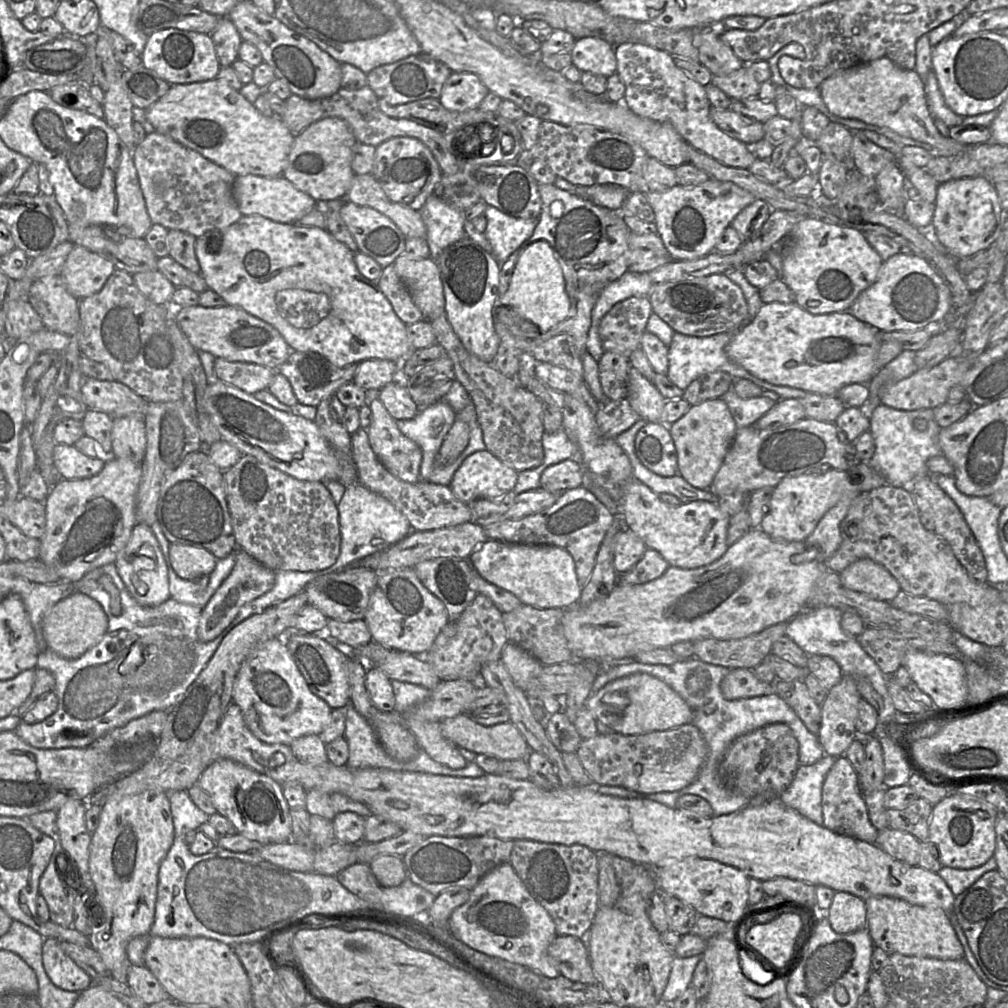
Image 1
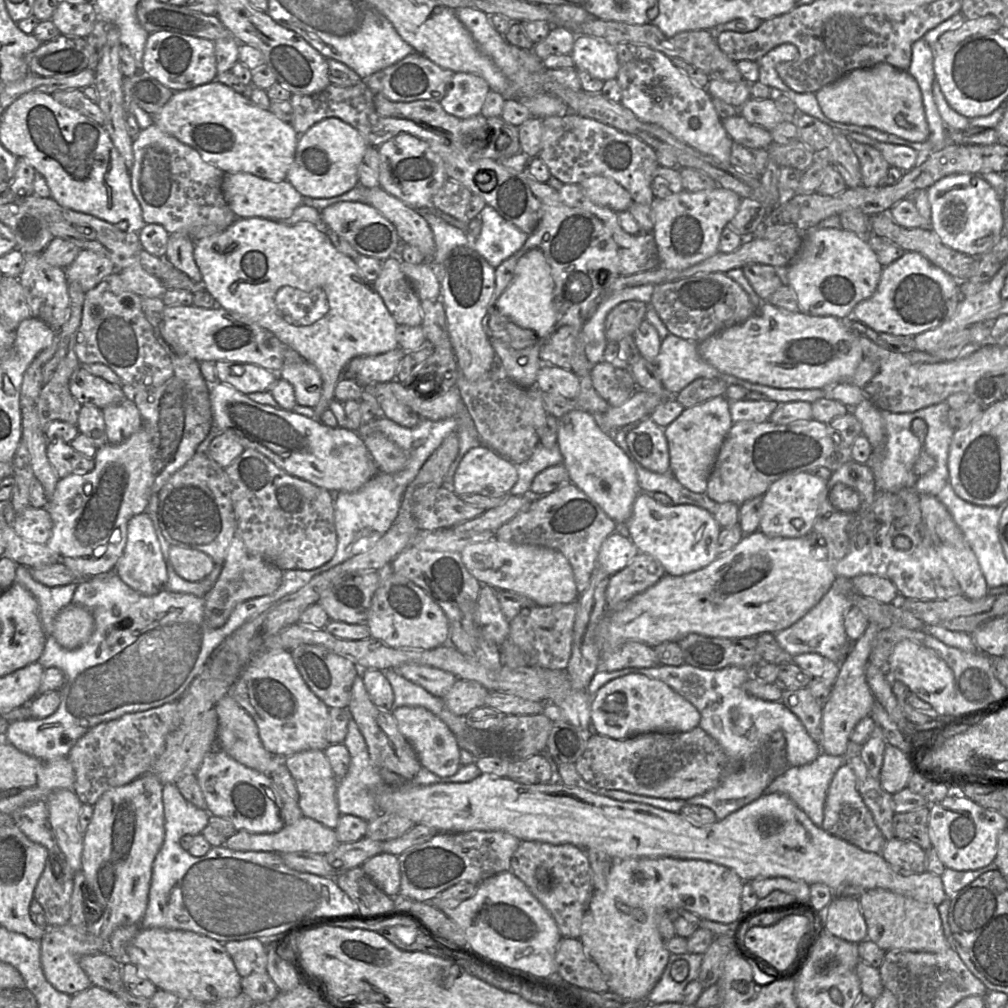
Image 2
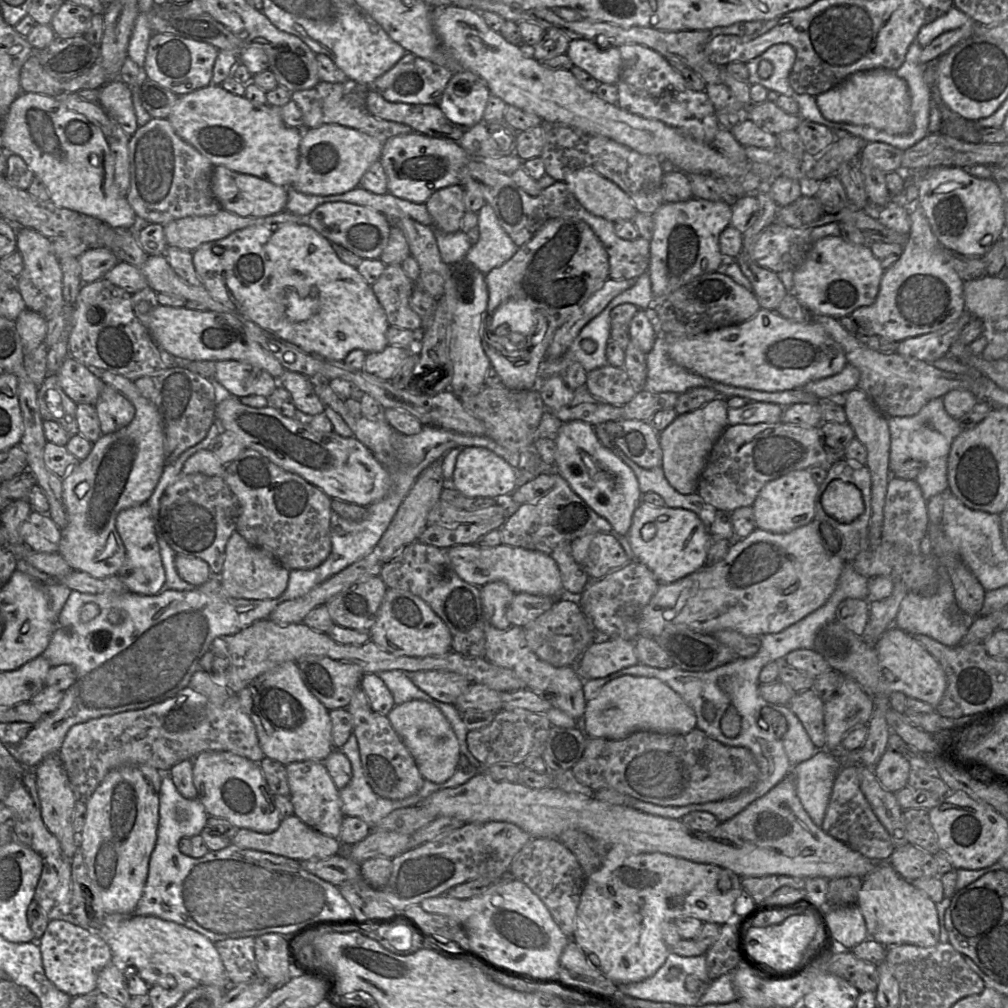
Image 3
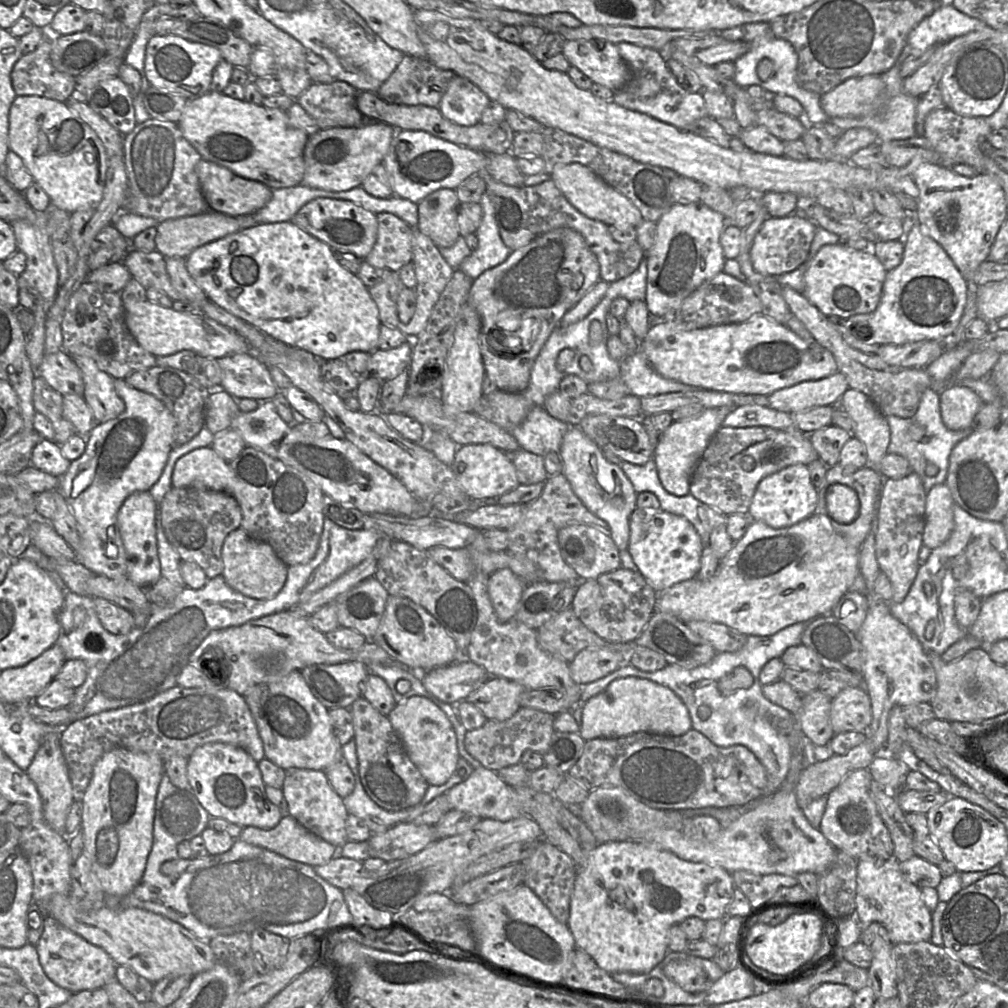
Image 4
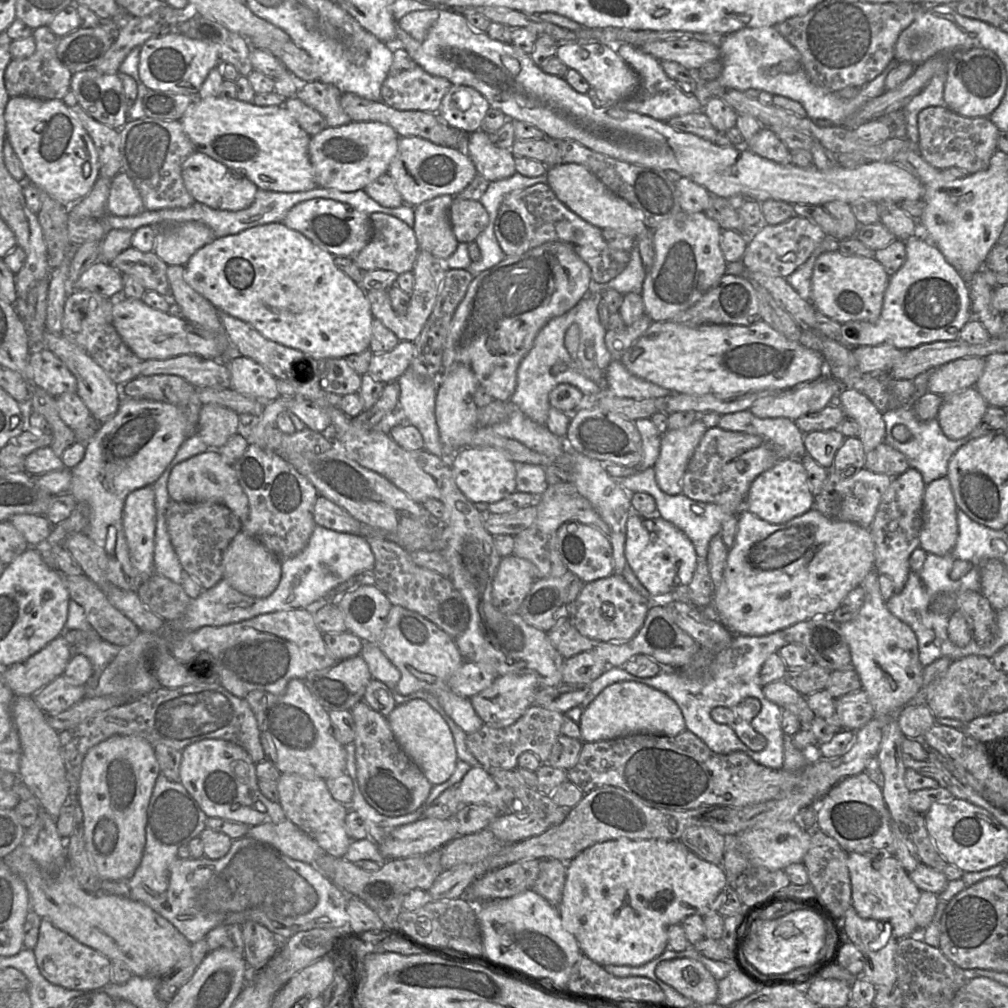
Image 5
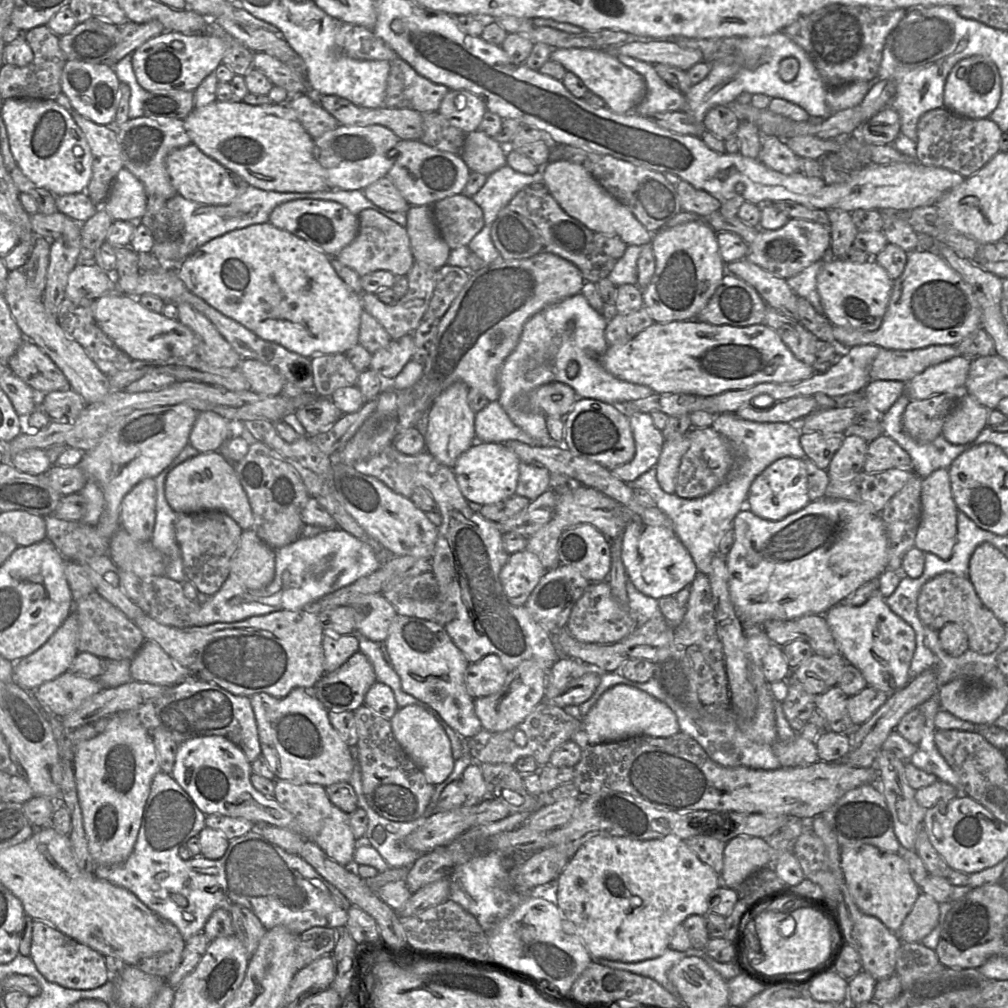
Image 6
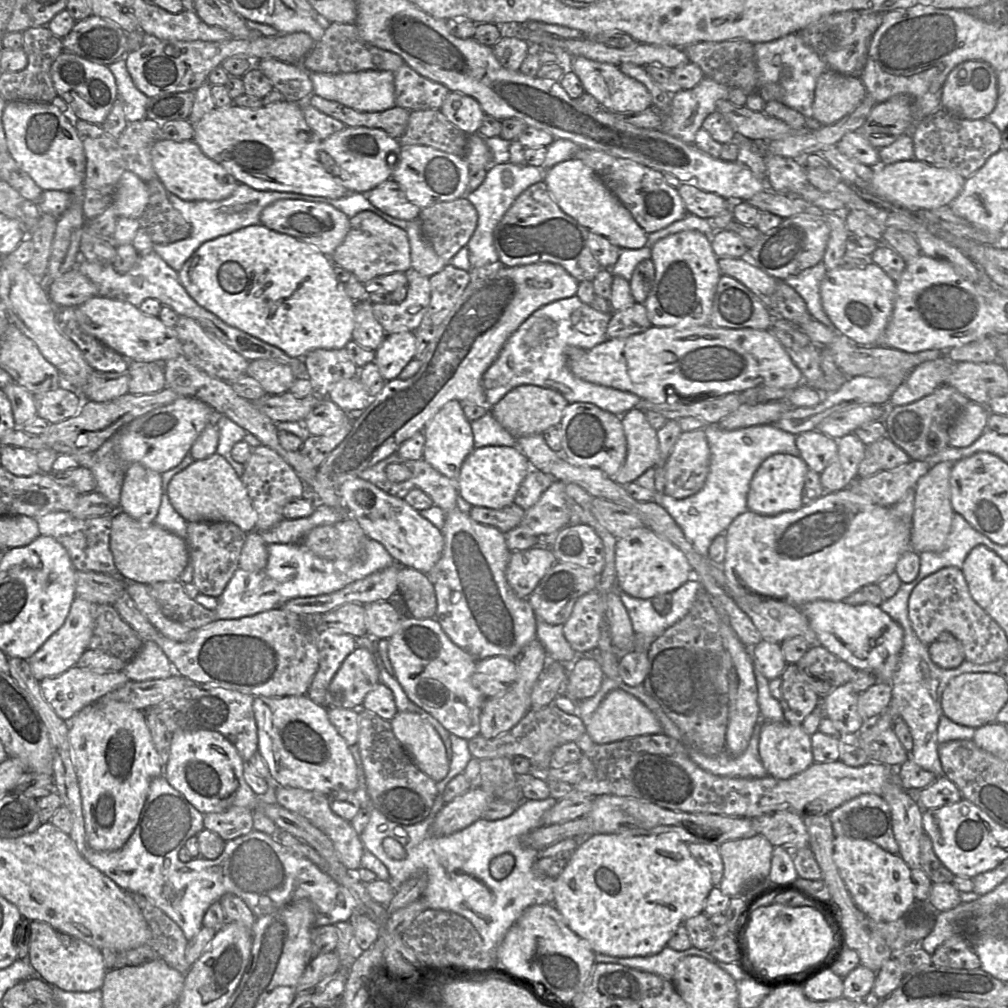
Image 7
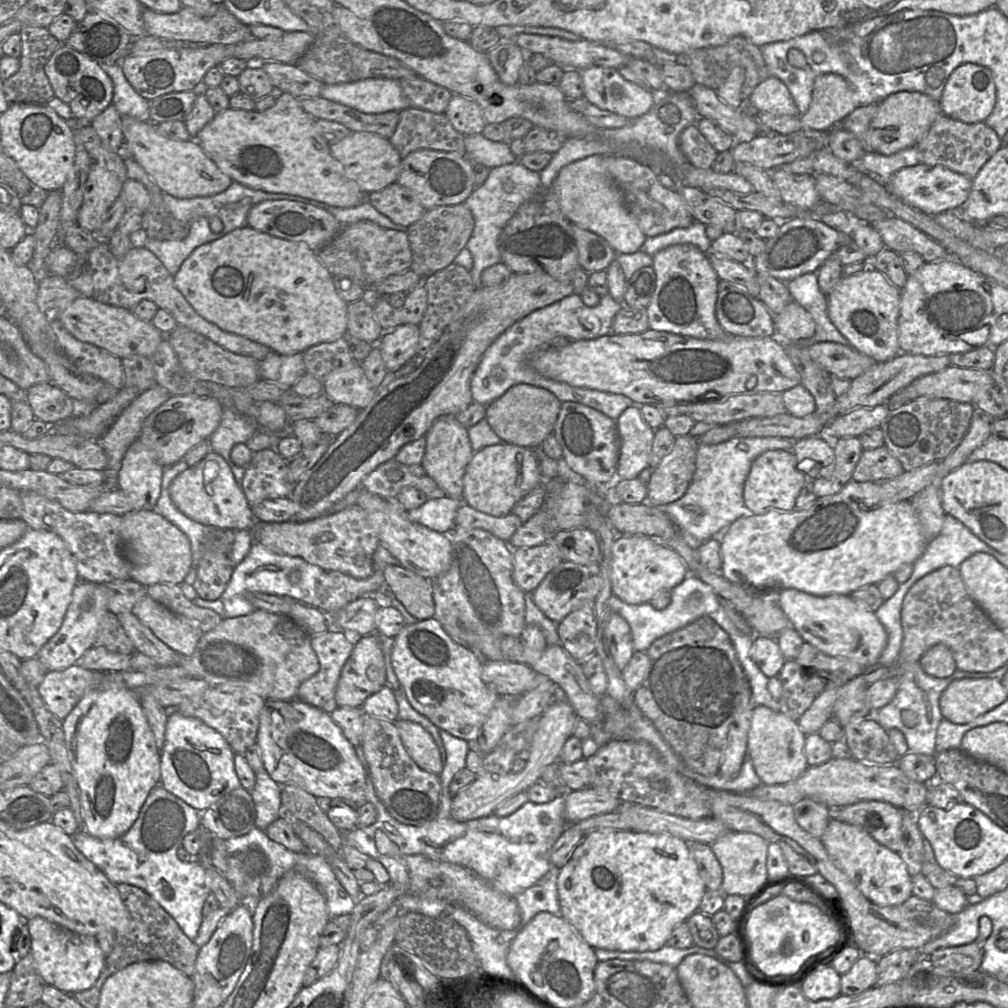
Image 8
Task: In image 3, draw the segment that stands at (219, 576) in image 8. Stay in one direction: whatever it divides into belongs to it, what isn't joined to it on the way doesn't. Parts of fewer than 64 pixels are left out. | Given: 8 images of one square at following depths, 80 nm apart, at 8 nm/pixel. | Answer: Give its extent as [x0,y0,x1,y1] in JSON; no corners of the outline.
[158,473,239,576]

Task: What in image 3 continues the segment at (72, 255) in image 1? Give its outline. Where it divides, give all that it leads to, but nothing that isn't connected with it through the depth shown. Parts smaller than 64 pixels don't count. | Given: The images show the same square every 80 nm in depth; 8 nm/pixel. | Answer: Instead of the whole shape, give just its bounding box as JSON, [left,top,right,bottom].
[78,248,119,283]

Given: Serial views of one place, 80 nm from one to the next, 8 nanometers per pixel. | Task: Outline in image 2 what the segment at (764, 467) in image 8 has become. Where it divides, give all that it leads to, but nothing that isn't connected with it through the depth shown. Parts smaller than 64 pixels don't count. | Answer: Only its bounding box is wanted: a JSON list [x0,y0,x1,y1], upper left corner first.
[759,472,827,538]

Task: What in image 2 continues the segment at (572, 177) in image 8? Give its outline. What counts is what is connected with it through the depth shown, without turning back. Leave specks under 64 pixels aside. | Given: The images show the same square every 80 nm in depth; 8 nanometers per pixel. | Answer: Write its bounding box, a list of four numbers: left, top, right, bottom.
[580,176,633,213]

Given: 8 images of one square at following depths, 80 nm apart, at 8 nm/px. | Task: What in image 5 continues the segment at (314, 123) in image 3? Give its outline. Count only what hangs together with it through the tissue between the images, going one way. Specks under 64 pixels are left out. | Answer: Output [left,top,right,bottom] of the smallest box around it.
[295,81,352,127]

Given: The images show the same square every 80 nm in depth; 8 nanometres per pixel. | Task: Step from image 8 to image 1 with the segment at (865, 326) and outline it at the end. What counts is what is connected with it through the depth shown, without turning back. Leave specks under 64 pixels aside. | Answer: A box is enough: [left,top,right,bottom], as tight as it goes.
[782,218,883,315]

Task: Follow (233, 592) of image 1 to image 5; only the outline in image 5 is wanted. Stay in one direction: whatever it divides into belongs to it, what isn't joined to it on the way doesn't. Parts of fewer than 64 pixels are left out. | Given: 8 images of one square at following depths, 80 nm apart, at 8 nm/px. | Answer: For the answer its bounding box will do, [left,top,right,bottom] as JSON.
[223,530,282,598]

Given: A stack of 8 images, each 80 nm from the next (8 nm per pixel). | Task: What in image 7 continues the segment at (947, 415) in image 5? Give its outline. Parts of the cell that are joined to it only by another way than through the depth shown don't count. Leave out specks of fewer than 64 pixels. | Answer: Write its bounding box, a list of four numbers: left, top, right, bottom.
[949,402,990,448]

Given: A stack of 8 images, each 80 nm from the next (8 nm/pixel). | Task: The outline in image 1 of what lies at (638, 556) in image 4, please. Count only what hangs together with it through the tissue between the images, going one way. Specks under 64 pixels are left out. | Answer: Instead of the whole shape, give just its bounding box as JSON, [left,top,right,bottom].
[619,478,731,569]

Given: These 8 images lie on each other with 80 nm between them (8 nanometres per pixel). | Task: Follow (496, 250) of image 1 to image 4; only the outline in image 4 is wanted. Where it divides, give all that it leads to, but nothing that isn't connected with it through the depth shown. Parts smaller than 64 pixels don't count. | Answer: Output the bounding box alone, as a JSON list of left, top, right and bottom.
[458,192,511,280]

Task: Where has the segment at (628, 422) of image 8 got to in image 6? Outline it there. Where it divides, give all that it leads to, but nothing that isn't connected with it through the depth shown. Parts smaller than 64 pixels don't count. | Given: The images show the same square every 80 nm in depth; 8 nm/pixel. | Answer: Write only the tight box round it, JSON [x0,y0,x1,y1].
[610,413,665,484]

